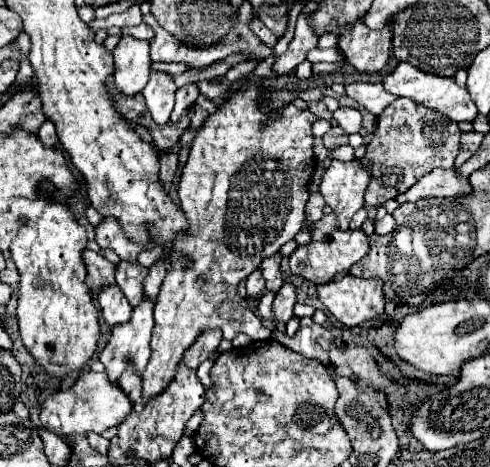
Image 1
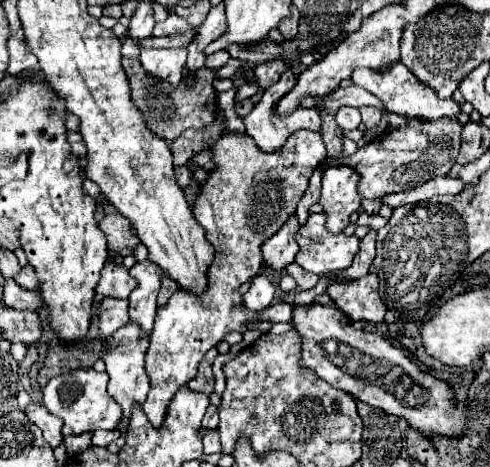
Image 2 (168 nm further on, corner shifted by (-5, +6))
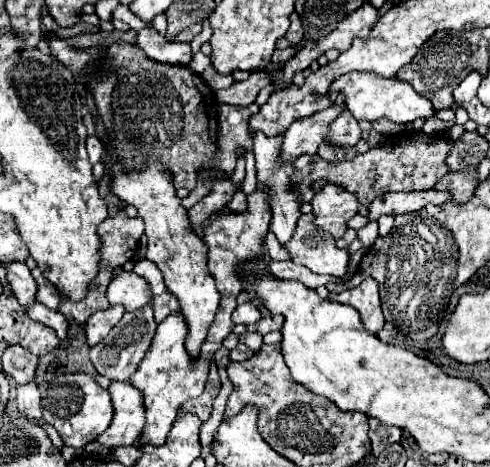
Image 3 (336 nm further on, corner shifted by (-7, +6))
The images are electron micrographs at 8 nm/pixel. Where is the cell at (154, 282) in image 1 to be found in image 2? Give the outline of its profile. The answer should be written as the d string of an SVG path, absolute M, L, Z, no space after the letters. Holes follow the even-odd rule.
M162 275L162 287L158 293L158 305L166 305L166 301L170 299L170 295L178 289L178 283L166 275Z

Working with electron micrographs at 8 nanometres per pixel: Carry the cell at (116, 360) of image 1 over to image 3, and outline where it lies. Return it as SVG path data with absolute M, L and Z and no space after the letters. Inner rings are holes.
M128 381L110 383L110 397L114 405L114 419L110 427L96 437L96 441L108 449L122 445L134 445L144 429L144 403L142 393Z

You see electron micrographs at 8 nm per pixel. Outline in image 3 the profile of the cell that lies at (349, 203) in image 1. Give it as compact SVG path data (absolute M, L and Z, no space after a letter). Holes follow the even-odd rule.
M324 183L310 201L314 213L314 225L328 231L334 239L340 239L346 231L346 221L358 213L356 195L342 185Z

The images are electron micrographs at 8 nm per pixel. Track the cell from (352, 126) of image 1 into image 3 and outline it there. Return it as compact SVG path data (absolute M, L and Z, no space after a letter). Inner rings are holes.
M342 111L330 123L326 141L330 145L336 145L336 147L356 147L356 143L360 141L360 125L358 125L358 121L348 111Z

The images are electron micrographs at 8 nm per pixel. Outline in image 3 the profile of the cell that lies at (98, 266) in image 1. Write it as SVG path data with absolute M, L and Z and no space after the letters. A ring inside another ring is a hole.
M122 271L108 285L108 301L110 305L122 305L126 311L144 309L152 301L152 289L140 275Z

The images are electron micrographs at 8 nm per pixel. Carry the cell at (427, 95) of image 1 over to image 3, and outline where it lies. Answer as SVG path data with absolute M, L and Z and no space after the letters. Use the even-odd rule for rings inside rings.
M346 73L344 77L340 77L338 81L334 81L332 91L344 93L346 97L346 107L348 111L358 119L358 121L378 121L382 117L394 121L394 123L412 123L420 117L432 117L434 115L434 107L432 103L418 95L412 85L402 83L398 79L384 79L380 75L374 73Z

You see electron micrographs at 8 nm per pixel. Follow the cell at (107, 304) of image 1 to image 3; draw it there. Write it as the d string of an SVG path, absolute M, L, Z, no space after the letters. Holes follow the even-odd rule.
M114 305L106 311L98 311L94 313L88 321L86 321L86 339L88 339L88 345L94 347L98 345L108 333L112 327L118 325L118 321L122 319L124 315L124 307L122 305Z

